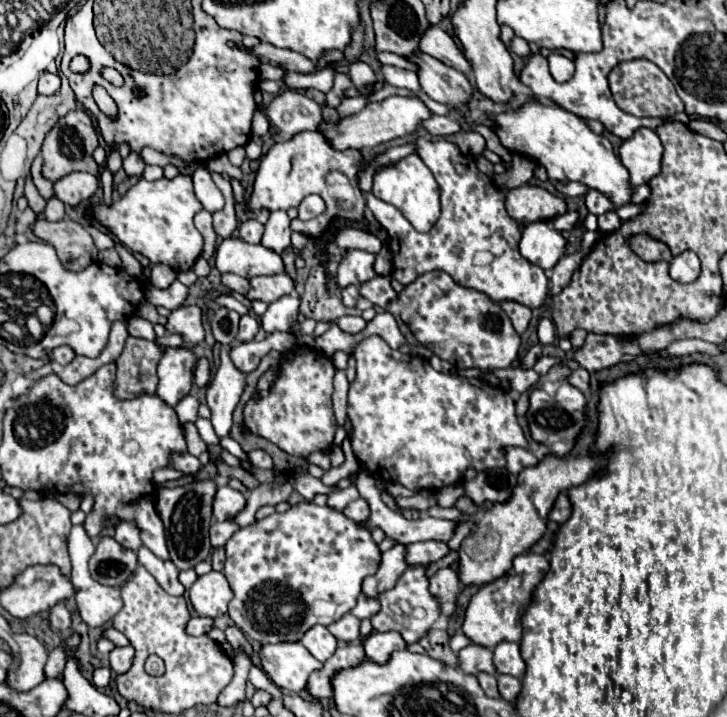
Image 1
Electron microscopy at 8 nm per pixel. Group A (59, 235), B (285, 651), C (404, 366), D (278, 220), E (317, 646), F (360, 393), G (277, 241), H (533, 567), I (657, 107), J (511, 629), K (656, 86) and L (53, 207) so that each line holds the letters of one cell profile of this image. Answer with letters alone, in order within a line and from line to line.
A
B
C F
D G
E
H J
I K
L

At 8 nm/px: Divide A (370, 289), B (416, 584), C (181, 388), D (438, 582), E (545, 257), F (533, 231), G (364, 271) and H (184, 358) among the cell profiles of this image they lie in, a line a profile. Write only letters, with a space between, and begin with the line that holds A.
A
B
C H
D
E F
G

